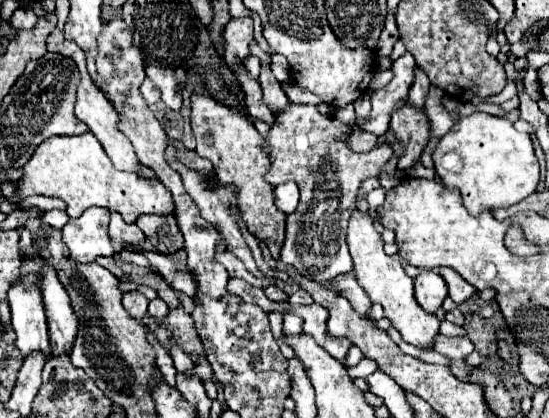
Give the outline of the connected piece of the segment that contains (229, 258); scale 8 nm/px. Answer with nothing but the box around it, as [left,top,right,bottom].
[215,252,277,288]

